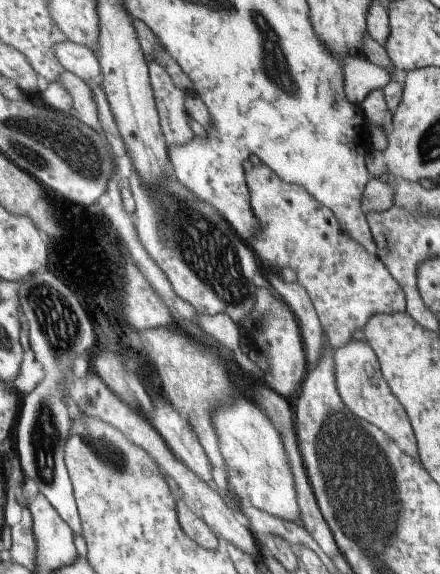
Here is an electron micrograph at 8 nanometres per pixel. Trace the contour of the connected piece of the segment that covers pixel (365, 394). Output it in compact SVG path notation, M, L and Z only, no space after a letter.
M351 338L344 345L333 350L332 359L334 360L336 392L339 399L342 400L342 403L353 412L353 414L356 414L359 418L366 420L368 423L376 426L381 432L384 432L385 436L388 436L407 456L417 461L418 452L411 425L409 424L403 407L399 404L395 396L393 396L385 379L382 377L378 360L373 350L371 350L370 344L367 344L367 341Z

